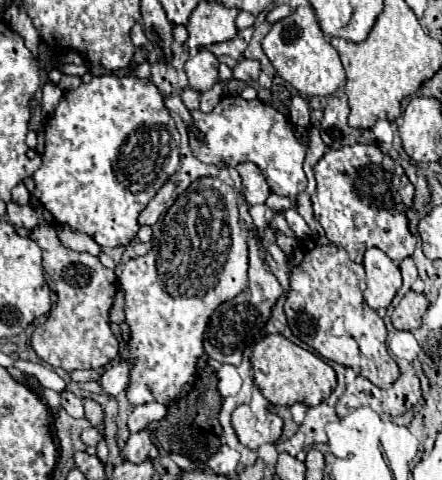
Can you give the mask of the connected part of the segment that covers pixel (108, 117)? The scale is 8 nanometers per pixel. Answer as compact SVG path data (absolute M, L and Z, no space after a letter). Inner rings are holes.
M99 75L99 77L93 77L89 83L81 83L77 89L65 93L59 107L55 109L55 115L45 125L43 165L33 173L33 179L35 179L33 195L53 215L57 225L67 223L73 231L87 233L101 247L119 247L119 245L127 245L137 235L137 231L139 231L139 223L137 223L139 213L145 209L149 199L153 199L153 195L165 185L165 179L171 179L177 171L179 171L179 131L175 127L175 121L173 121L171 113L167 111L167 107L163 103L163 95L159 93L159 89L149 79L141 79L141 77L133 77L133 75L129 75L129 77Z

